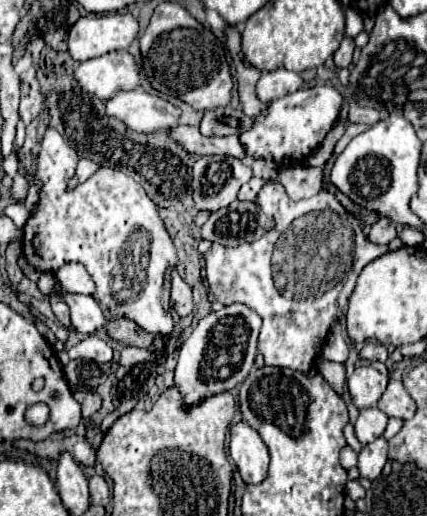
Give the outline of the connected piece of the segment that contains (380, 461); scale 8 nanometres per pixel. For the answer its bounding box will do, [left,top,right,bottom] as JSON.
[358,437,388,479]

